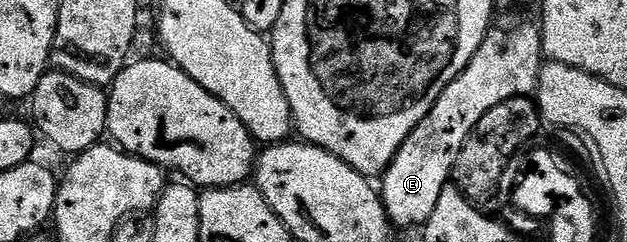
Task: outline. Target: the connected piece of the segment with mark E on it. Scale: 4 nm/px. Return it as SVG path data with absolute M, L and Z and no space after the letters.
M510 21L507 25L491 28L486 34L484 43L476 51L476 55L468 63L468 67L436 99L432 111L404 139L398 148L398 153L392 159L386 172L381 174L380 196L384 207L389 211L390 220L395 226L418 225L425 226L426 220L436 211L436 203L440 203L442 190L451 184L454 164L468 139L470 132L484 119L492 107L504 103L513 97L533 98L538 91L538 76L544 64L542 51L542 30L530 21Z

